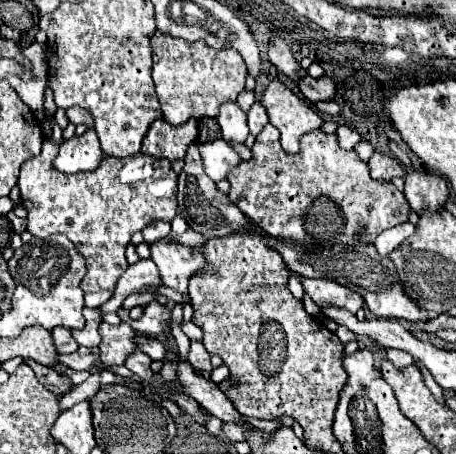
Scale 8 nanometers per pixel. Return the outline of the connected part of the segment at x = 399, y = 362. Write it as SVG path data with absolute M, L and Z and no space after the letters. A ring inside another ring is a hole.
M387 349L385 355L387 355L387 359L389 359L395 367L399 367L399 369L413 363L413 357L411 357L409 353L405 353L405 351L399 351L399 349Z

